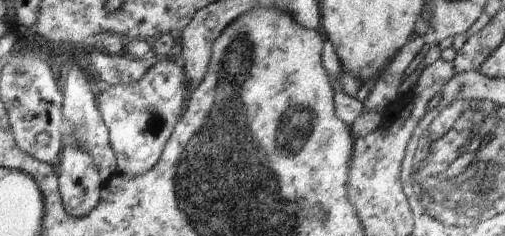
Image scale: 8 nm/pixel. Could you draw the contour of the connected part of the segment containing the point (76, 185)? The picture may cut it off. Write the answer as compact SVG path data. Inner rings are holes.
M66 139L56 165L59 168L58 188L65 211L71 217L89 215L97 207L104 186L93 157L79 149L75 141Z

